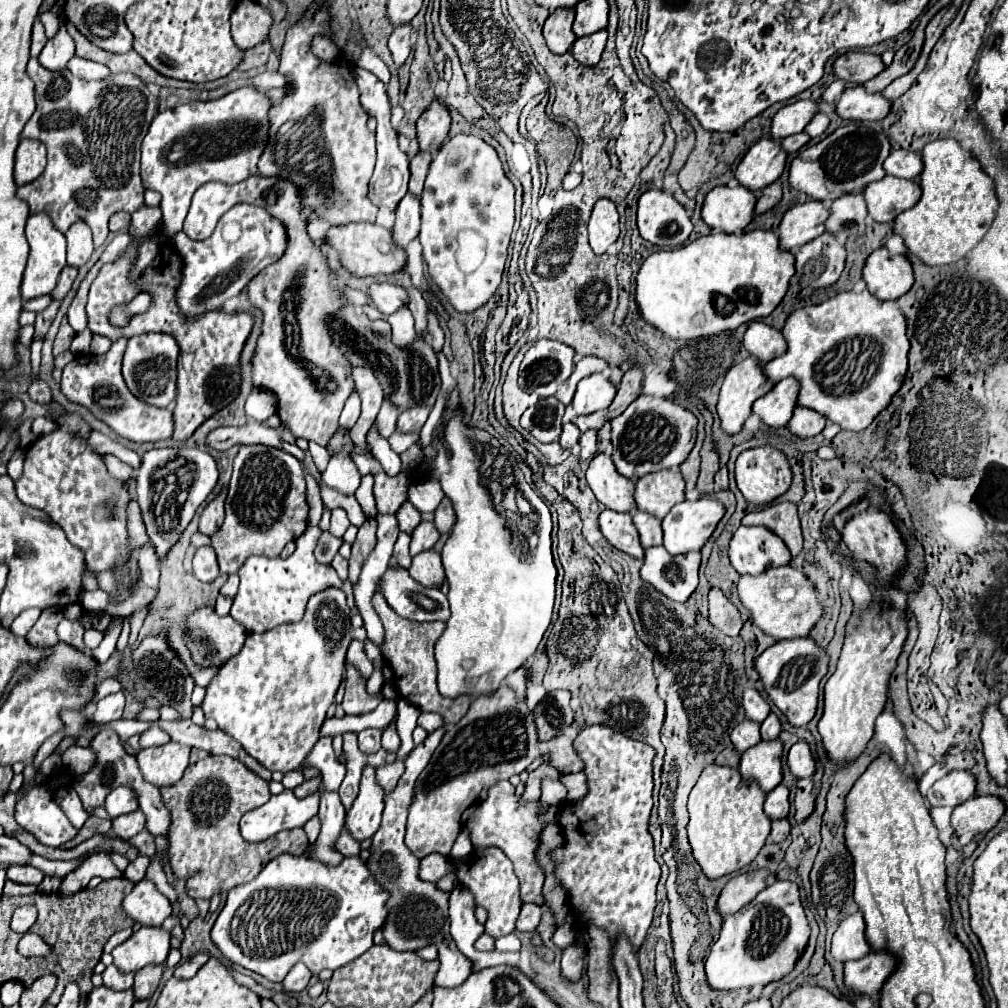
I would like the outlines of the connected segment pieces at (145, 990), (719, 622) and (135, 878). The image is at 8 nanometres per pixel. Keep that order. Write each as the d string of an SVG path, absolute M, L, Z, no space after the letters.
M162 964L146 966L146 968L138 970L134 974L134 986L132 986L134 998L136 1000L148 1000L156 992L160 976L162 976Z
M712 588L708 594L708 618L710 624L714 624L714 628L718 628L720 632L726 632L726 636L738 636L742 628L740 612L718 588Z
M138 856L134 862L130 862L128 864L128 868L126 868L126 872L124 872L124 878L128 878L128 880L132 880L134 884L136 882L140 882L142 878L144 878L144 872L146 872L146 866L148 866L148 862L150 862L150 858L148 856Z

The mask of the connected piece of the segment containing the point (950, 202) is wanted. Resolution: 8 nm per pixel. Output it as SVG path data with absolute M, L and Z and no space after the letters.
M952 138L928 142L922 150L922 162L922 198L916 206L894 218L894 232L904 238L906 248L924 264L952 264L964 258L982 240L994 220L998 200L992 178L980 168L978 160Z

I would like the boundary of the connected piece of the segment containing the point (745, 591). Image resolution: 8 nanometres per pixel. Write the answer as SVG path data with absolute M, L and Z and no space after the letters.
M792 566L770 568L760 576L740 576L738 598L744 608L750 610L754 624L774 640L808 636L810 628L818 622L822 614L820 600L812 584L800 570L794 570Z

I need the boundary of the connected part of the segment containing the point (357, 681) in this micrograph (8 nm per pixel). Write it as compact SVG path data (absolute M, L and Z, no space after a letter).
M352 666L346 668L346 694L342 700L342 708L346 714L372 712L372 696L366 692L366 682Z

